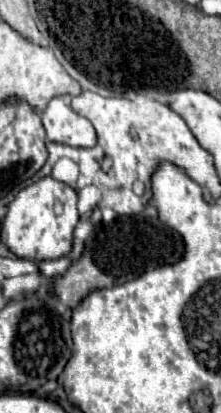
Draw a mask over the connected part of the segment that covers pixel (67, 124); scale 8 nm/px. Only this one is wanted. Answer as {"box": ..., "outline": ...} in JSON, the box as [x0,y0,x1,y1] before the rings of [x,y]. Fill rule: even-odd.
{"box":[41,96,97,148],"outline":[[[55,96],[49,100],[47,108],[41,114],[43,126],[47,130],[47,138],[51,142],[87,148],[93,146],[97,136],[95,128],[87,118],[81,118],[63,96]]]}

